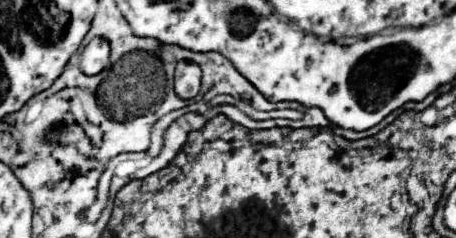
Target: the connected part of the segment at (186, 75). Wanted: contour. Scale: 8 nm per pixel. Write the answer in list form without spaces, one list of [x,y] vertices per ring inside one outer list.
[[[179,61],[175,69],[175,93],[181,99],[193,99],[201,87],[201,69],[193,61]]]

